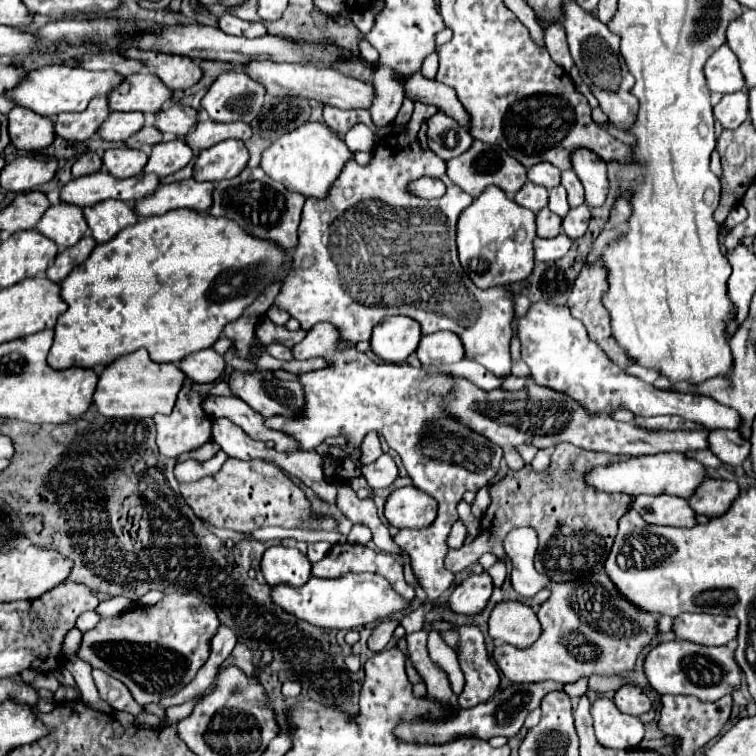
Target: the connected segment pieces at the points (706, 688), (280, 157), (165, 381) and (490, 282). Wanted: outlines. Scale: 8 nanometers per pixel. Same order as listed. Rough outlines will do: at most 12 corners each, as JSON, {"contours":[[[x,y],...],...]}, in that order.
{"contours":[[[663,642],[643,668],[661,696],[715,702],[741,686],[727,646]],[[305,122],[261,154],[291,192],[325,198],[353,154]],[[145,350],[99,374],[93,404],[109,418],[171,414],[185,376]],[[497,186],[461,212],[457,250],[479,288],[525,280],[535,214]]]}

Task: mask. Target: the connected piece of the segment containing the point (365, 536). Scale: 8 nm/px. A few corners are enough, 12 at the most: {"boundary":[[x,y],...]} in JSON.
{"boundary":[[355,524],[347,534],[351,544],[367,544],[371,530]]}

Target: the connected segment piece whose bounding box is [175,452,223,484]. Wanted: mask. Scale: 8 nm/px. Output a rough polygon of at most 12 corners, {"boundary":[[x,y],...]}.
{"boundary":[[223,452],[207,462],[185,460],[175,466],[179,484],[213,476],[223,466]]}

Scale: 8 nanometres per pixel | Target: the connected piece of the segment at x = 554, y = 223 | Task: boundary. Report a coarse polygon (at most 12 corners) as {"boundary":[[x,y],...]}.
{"boundary":[[549,208],[537,214],[537,236],[561,234],[561,218]]}

